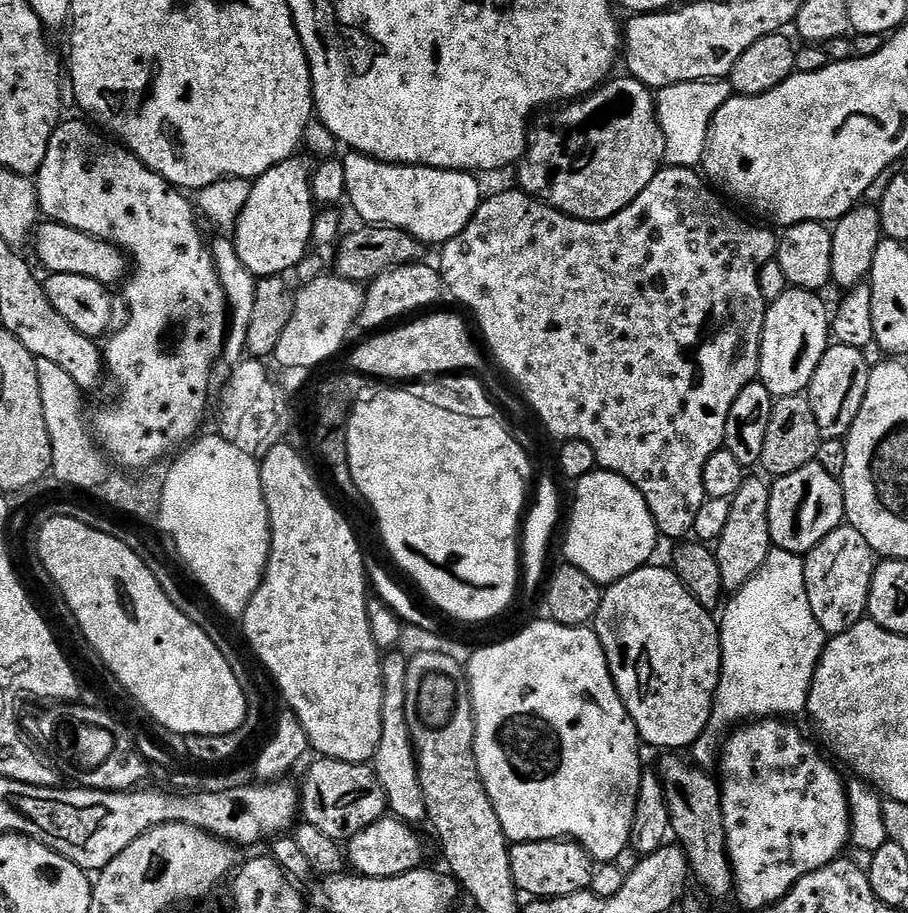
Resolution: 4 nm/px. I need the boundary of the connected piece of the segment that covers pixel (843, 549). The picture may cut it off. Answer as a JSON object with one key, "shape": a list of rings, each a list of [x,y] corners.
{"shape":[[[851,526],[834,529],[803,557],[803,561],[810,610],[814,610],[814,618],[818,618],[818,626],[822,626],[825,637],[842,634],[865,619],[878,560],[858,530]]]}

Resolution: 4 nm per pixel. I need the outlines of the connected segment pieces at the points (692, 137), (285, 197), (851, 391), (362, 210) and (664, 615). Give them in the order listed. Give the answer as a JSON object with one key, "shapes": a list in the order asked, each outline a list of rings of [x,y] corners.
{"shapes":[[[[727,79],[696,80],[693,84],[675,84],[659,89],[656,107],[662,137],[662,160],[665,165],[695,169],[703,161],[710,122],[733,92]]],[[[300,158],[283,160],[278,166],[266,170],[266,174],[257,176],[250,198],[246,198],[246,206],[234,225],[236,231],[236,256],[240,264],[256,278],[276,278],[288,271],[308,252],[312,241],[312,222],[314,217],[314,201],[312,198],[312,181],[309,165],[304,165]]],[[[833,343],[814,372],[814,378],[808,384],[806,397],[823,439],[843,439],[852,428],[854,418],[861,409],[862,398],[866,394],[871,369],[866,366],[861,349]]],[[[349,151],[343,157],[344,169],[346,170],[346,197],[347,203],[352,203],[352,208],[361,216],[363,223],[368,226],[383,226],[386,228],[397,228],[403,232],[408,232],[416,240],[425,246],[442,246],[450,238],[454,238],[458,234],[462,234],[462,230],[470,222],[470,218],[474,218],[474,214],[478,210],[482,193],[480,193],[480,184],[476,181],[477,177],[470,172],[455,172],[454,170],[446,170],[445,168],[421,168],[414,164],[388,164],[384,160],[373,160],[370,156],[363,156],[360,152]]],[[[645,566],[639,568],[637,572],[632,572],[626,578],[616,581],[615,584],[609,584],[603,589],[604,597],[598,606],[598,614],[594,621],[594,631],[596,636],[602,642],[602,650],[606,654],[608,669],[612,675],[612,680],[616,684],[618,694],[638,730],[641,741],[645,745],[653,744],[660,750],[680,750],[676,748],[688,748],[703,732],[709,731],[708,719],[712,716],[712,699],[716,696],[716,687],[720,681],[720,629],[713,613],[701,606],[693,596],[690,595],[684,583],[676,577],[675,571],[671,567],[652,568]]]]}

